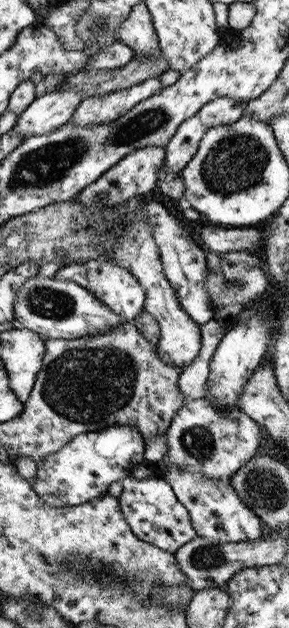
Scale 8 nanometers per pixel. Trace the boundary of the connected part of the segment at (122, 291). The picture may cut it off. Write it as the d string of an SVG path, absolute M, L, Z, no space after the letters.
M98 258L85 263L65 265L54 274L54 277L59 280L72 280L75 284L87 288L89 292L100 297L110 309L113 309L113 312L119 314L125 321L132 321L137 315L145 311L147 290L140 286L137 277L130 270L106 260Z

